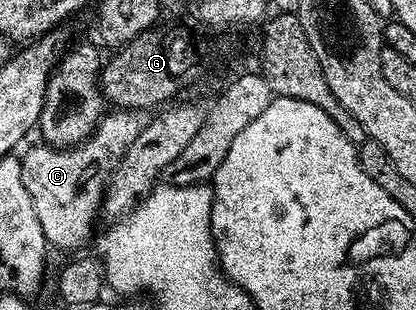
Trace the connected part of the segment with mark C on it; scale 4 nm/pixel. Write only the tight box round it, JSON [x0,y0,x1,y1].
[21,109,148,252]

